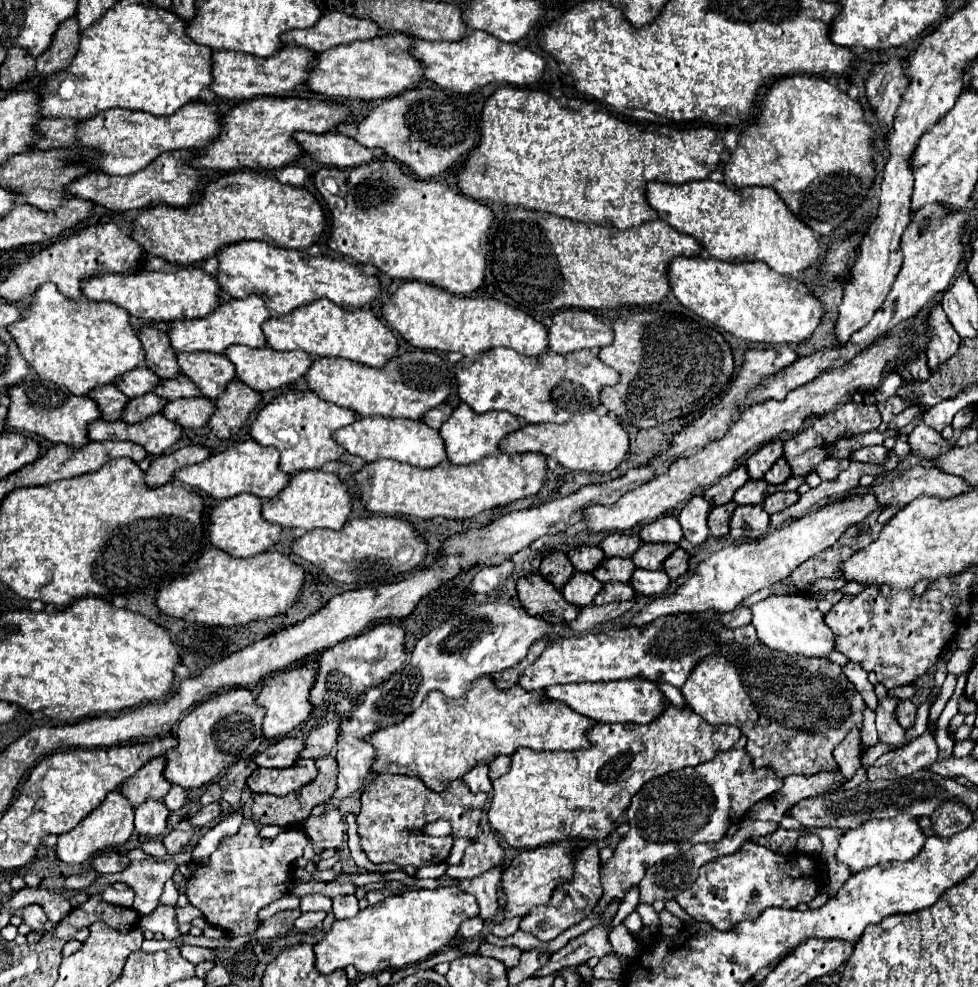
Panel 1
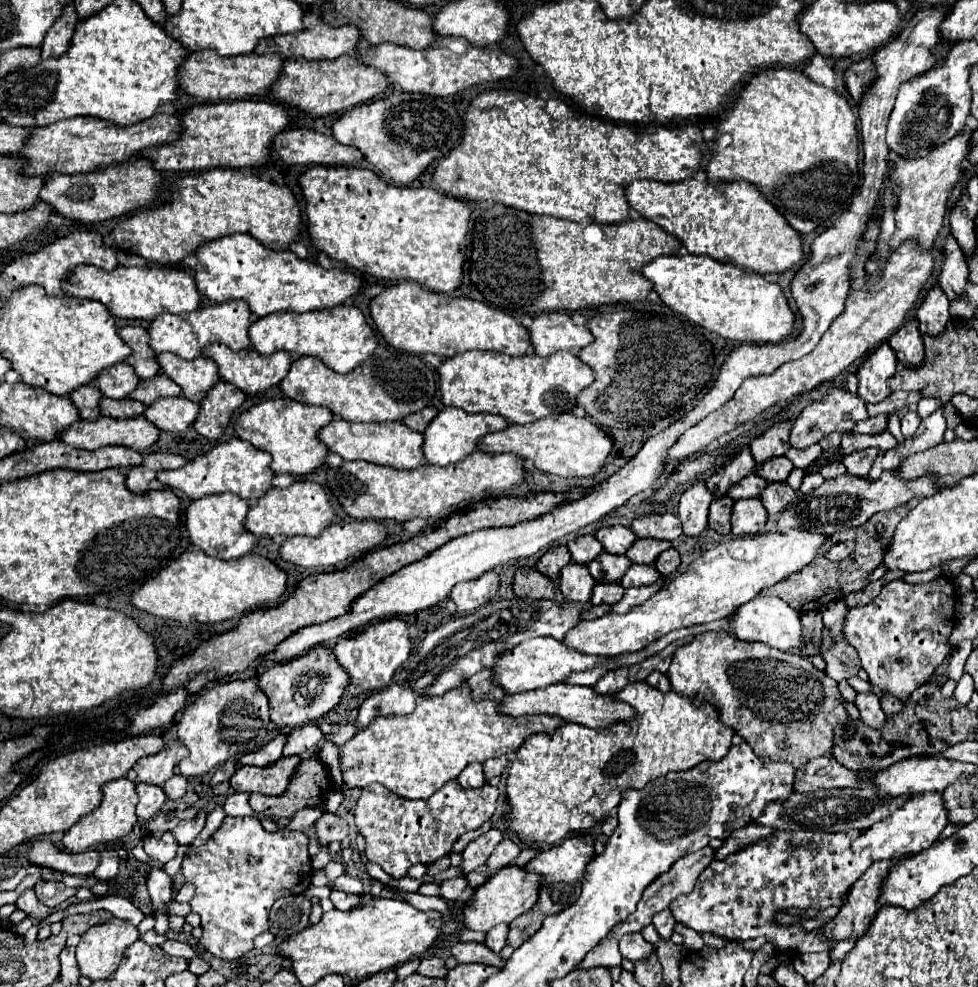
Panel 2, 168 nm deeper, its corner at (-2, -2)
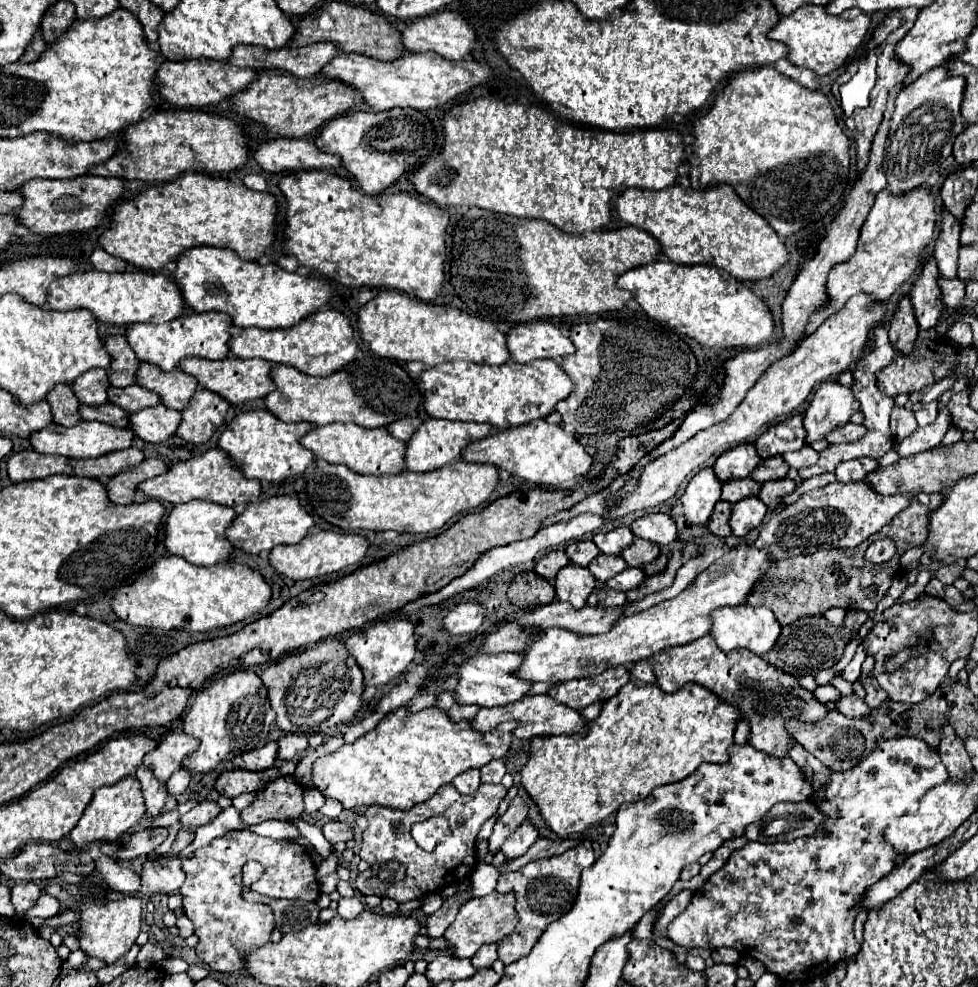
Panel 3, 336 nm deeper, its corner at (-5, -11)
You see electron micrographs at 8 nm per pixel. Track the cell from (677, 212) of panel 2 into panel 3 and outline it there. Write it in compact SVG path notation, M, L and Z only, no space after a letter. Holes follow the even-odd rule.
M681 185L661 191L625 189L617 199L617 213L625 223L651 233L661 243L663 255L681 265L707 263L727 271L739 281L759 281L789 263L789 251L779 235L727 185L701 191Z

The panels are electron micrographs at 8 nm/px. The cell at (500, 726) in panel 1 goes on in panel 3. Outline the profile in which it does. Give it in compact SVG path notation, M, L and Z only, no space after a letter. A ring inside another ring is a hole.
M401 707L383 717L373 731L359 737L355 743L343 745L335 753L317 759L313 763L313 783L317 789L321 789L325 797L339 799L345 809L369 805L411 809L417 803L425 803L427 799L431 799L437 793L437 789L451 783L455 775L469 769L481 769L493 759L503 759L511 751L512 732L516 726L517 722L507 721L489 732L481 733L475 731L467 719L451 721L447 711L439 707L421 709L417 713L409 713L405 707Z

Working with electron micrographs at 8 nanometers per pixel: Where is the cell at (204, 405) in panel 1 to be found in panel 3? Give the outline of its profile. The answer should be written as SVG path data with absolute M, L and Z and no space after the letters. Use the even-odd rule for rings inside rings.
M155 405L133 413L129 419L129 427L139 439L147 443L163 443L175 435L179 427L179 419L181 419L179 411L171 411L169 407Z

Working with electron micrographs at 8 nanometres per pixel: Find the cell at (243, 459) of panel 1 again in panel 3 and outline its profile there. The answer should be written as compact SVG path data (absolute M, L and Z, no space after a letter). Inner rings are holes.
M211 449L205 455L197 455L189 461L177 463L165 475L143 481L139 489L147 497L169 505L203 499L203 501L235 507L235 505L247 505L253 497L261 495L261 483L255 479L247 479L243 471L239 471L239 467L231 467L231 463L227 463L227 453L219 449Z

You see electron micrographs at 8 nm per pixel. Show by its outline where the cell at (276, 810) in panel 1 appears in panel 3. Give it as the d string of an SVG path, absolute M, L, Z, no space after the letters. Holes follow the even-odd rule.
M293 775L279 777L271 781L251 803L241 811L241 821L245 825L263 823L269 819L291 821L303 813L303 787L295 781Z

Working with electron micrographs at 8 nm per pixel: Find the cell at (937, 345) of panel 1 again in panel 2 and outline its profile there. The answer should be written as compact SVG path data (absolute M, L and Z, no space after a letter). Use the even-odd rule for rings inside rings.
M932 286L928 294L924 296L918 312L918 322L920 322L920 332L936 336L944 330L946 322L950 320L948 314L948 296L940 286Z

